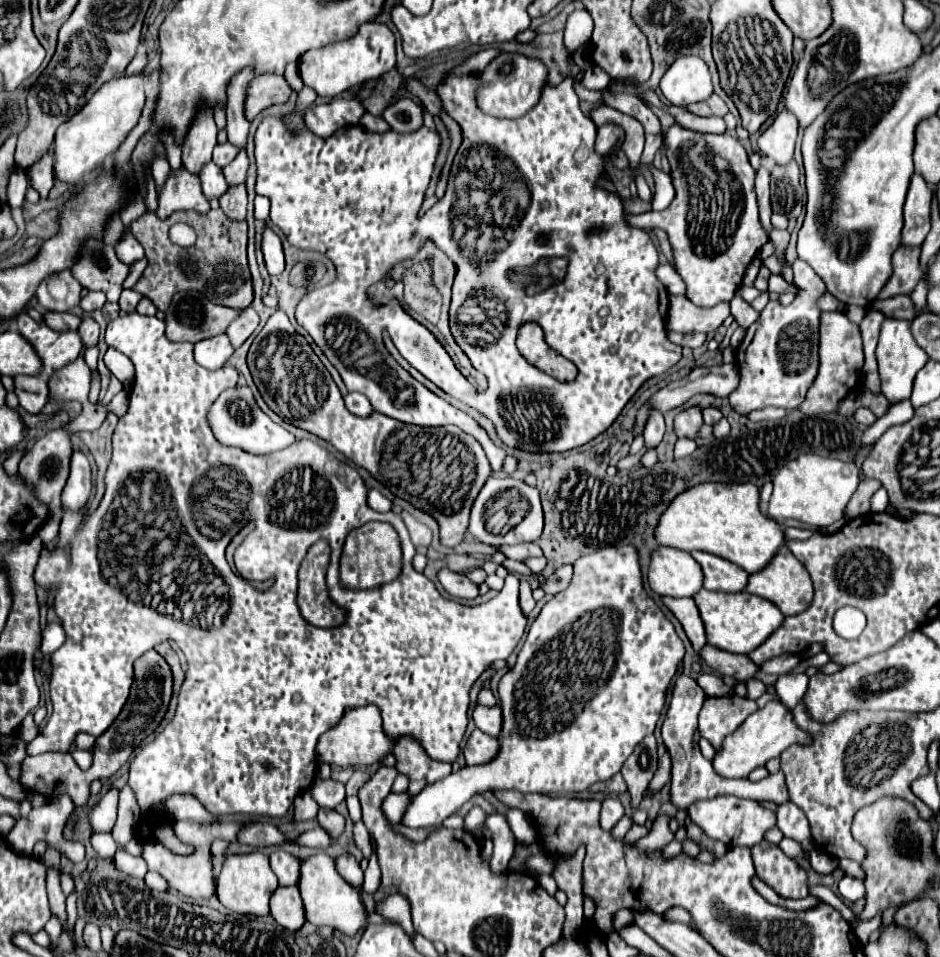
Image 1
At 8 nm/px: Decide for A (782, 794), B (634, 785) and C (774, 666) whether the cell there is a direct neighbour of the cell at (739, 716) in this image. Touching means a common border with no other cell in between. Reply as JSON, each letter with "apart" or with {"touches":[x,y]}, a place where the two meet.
{"A":{"touches":[697,717]},"B":"apart","C":"apart"}

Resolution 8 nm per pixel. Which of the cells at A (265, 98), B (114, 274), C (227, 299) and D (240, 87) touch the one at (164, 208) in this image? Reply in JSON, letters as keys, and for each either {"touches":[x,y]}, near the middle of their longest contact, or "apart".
{"A":"apart","B":"apart","C":{"touches":[179,210]},"D":"apart"}

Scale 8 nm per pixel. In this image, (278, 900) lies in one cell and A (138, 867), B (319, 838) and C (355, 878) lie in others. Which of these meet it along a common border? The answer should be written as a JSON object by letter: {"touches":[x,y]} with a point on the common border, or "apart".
{"A":"apart","B":"apart","C":"apart"}

